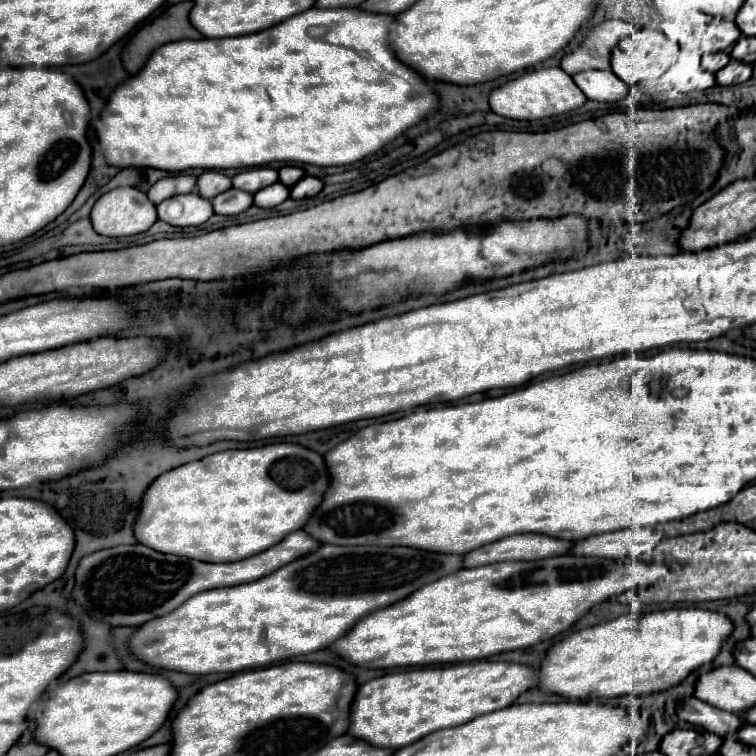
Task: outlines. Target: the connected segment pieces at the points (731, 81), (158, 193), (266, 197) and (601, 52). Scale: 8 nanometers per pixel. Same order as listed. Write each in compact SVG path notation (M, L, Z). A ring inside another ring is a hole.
M732 59L724 69L720 69L716 73L716 83L718 85L736 85L736 83L748 81L750 77L752 77L752 65Z
M180 173L180 175L174 175L174 177L164 177L160 181L156 181L150 191L148 191L148 197L150 201L154 201L154 205L162 203L164 199L172 197L172 195L180 195L180 193L190 193L194 191L196 187L196 177L194 175L186 175L186 173Z
M278 181L278 183L274 183L274 185L268 185L266 189L260 189L260 191L254 195L254 205L264 207L264 209L270 209L270 207L280 205L280 203L286 201L288 197L290 197L290 189Z
M604 21L584 39L584 43L562 59L562 69L568 75L588 69L610 69L614 45L630 35L632 25L626 21Z

